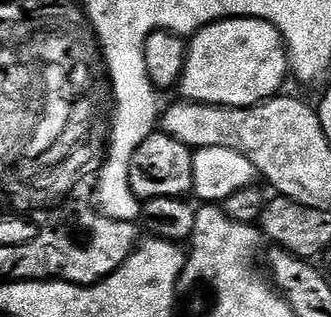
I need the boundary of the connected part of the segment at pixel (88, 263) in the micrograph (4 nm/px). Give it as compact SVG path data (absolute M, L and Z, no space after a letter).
M94 208L84 211L78 220L81 228L89 231L87 238L83 242L76 242L68 235L62 234L54 244L54 254L58 259L53 265L56 268L56 279L60 282L94 286L104 281L132 257L144 238L143 227L137 221L121 222L106 217Z

